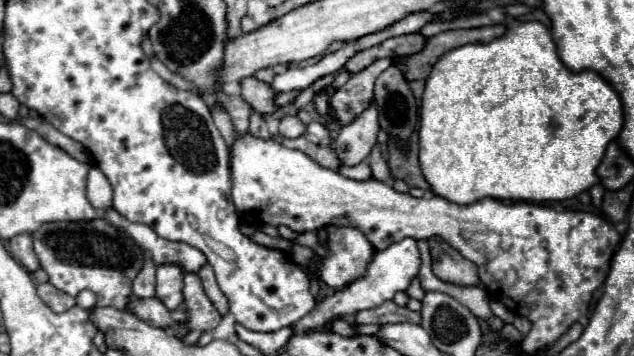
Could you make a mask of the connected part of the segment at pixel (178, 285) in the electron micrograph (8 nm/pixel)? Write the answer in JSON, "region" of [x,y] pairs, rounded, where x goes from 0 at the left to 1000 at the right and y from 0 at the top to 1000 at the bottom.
{"region":[[[259,742],[249,747],[246,764],[246,837],[259,843],[259,860],[265,871],[278,871],[287,848],[287,758],[278,742]]]}

